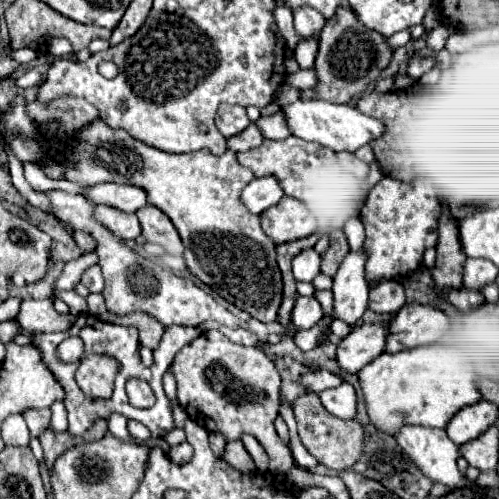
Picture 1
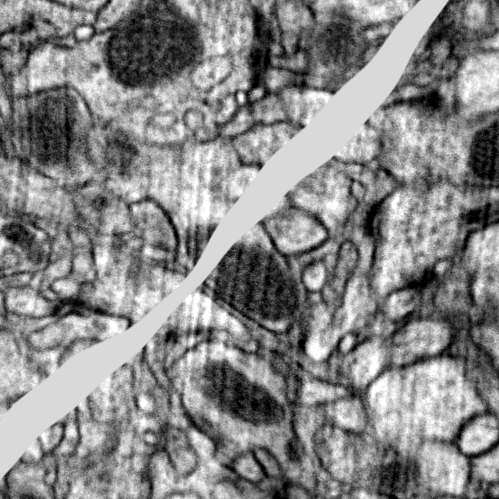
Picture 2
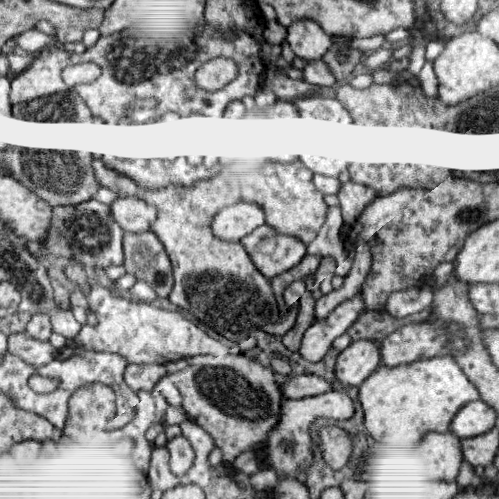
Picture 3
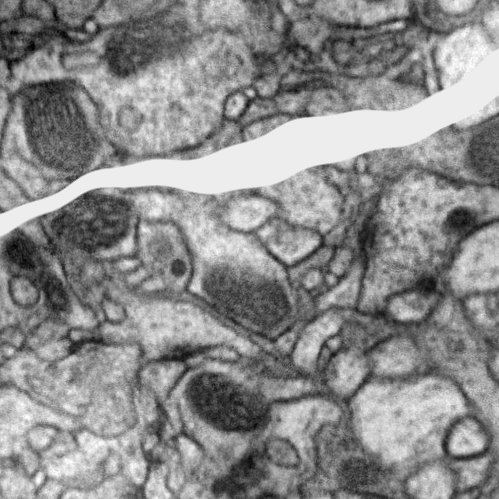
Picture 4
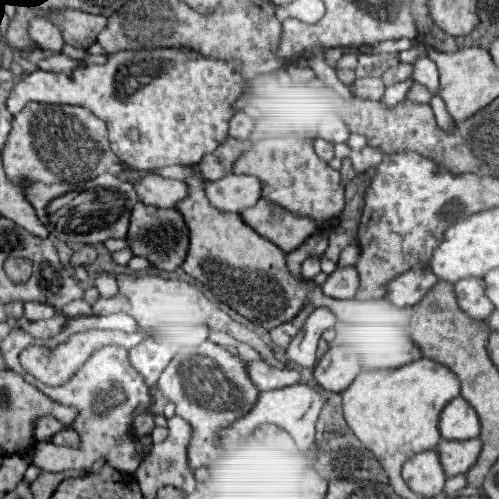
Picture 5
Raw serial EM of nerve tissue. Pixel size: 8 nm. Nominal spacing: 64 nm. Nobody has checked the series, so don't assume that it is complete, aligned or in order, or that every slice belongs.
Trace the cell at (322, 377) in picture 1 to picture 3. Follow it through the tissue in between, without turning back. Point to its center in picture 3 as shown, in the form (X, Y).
(297, 387)

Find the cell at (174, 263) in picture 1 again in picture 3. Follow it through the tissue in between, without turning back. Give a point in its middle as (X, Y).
(142, 292)

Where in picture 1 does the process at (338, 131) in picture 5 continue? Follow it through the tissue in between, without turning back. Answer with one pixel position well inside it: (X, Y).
(341, 127)

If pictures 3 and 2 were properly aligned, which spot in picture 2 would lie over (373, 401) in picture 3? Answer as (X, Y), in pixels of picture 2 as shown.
(378, 410)

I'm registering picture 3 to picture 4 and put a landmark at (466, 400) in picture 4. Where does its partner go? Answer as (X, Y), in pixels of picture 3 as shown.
(469, 383)

